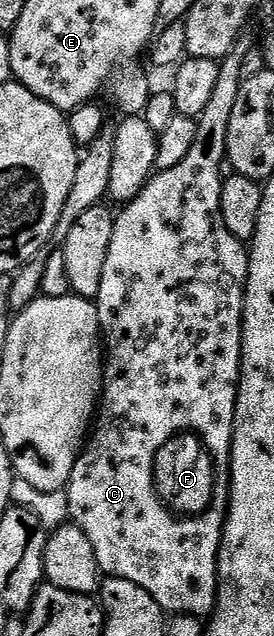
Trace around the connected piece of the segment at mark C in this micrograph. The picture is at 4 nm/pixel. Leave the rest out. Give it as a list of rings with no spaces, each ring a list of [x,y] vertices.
[[[233,51],[228,54],[227,57],[223,58],[219,62],[220,70],[218,71],[218,83],[214,83],[214,92],[210,95],[210,100],[206,102],[206,111],[202,111],[200,117],[195,118],[196,122],[196,134],[194,135],[193,146],[190,147],[190,151],[186,153],[186,157],[182,159],[177,166],[170,167],[168,170],[153,172],[152,176],[148,178],[148,181],[144,185],[144,189],[134,198],[132,201],[127,202],[123,206],[124,209],[115,218],[116,226],[112,232],[112,238],[110,239],[110,251],[106,255],[106,267],[102,267],[102,283],[98,287],[98,295],[94,299],[94,304],[96,310],[98,311],[98,319],[100,320],[100,331],[102,334],[102,345],[106,350],[106,356],[104,357],[104,379],[102,382],[102,392],[100,394],[100,400],[98,402],[98,416],[94,421],[94,428],[91,430],[90,436],[87,438],[86,444],[83,446],[82,452],[79,457],[77,457],[74,463],[74,471],[70,475],[68,484],[66,486],[66,492],[69,499],[69,513],[68,516],[74,522],[74,524],[85,532],[86,538],[90,539],[90,544],[94,549],[94,555],[97,557],[97,563],[99,568],[103,570],[105,574],[111,575],[113,577],[121,577],[126,579],[130,583],[134,583],[138,587],[142,587],[142,591],[146,591],[153,599],[154,603],[158,603],[158,607],[168,615],[183,615],[185,617],[199,617],[201,619],[207,618],[211,614],[212,610],[216,608],[216,564],[220,558],[220,541],[224,538],[224,519],[228,515],[228,495],[230,492],[229,486],[227,484],[222,485],[222,483],[216,483],[213,487],[213,499],[209,503],[208,509],[204,513],[199,513],[196,516],[181,516],[172,512],[167,505],[162,502],[158,493],[156,492],[155,479],[153,477],[153,465],[155,463],[156,453],[161,447],[168,441],[170,435],[175,434],[195,434],[197,437],[203,441],[204,447],[208,450],[209,456],[212,457],[213,461],[217,466],[222,467],[222,465],[227,466],[229,464],[230,458],[232,456],[232,428],[234,427],[234,415],[236,414],[236,396],[240,390],[240,344],[242,343],[242,331],[240,330],[240,324],[244,322],[244,285],[248,282],[248,249],[246,248],[245,242],[239,241],[234,235],[230,235],[226,231],[224,226],[224,220],[220,214],[220,186],[222,184],[222,172],[220,173],[220,164],[223,166],[226,161],[226,154],[228,152],[228,128],[230,127],[230,111],[234,111],[234,99],[238,99],[238,91],[240,90],[240,82],[242,80],[240,76],[240,71],[242,69],[242,63],[244,62],[243,56],[239,52]]]

